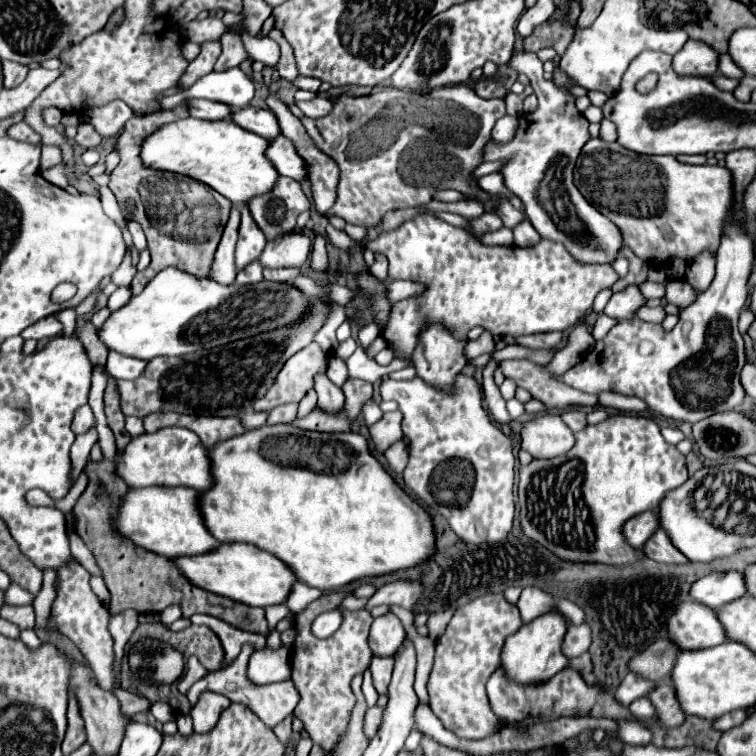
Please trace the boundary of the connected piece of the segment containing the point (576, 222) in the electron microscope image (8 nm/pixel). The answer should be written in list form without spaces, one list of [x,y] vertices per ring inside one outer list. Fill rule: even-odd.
[[[520,50],[510,58],[510,68],[528,76],[538,99],[538,110],[524,114],[514,140],[504,146],[488,142],[484,148],[484,160],[506,158],[508,164],[502,166],[504,184],[524,202],[526,216],[538,234],[546,240],[560,242],[566,250],[580,262],[610,264],[622,246],[622,236],[618,228],[592,208],[572,182],[572,170],[582,146],[590,140],[588,120],[576,110],[574,98],[554,88],[552,82],[542,78],[542,60],[534,52]]]

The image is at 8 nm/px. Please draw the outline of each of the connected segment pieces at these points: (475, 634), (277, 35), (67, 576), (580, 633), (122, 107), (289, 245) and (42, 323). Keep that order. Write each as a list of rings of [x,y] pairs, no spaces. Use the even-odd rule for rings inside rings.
[[[503,593],[486,594],[456,608],[448,628],[436,642],[434,666],[428,678],[430,708],[446,730],[460,738],[480,740],[506,724],[494,716],[488,704],[486,682],[500,666],[500,650],[504,638],[514,634],[520,626],[522,622],[518,608],[510,604]]]
[[[274,28],[274,30],[270,32],[270,38],[274,38],[274,40],[280,44],[280,48],[282,48],[282,58],[280,58],[278,66],[276,66],[276,70],[278,70],[278,74],[280,74],[284,80],[288,80],[288,82],[292,84],[292,82],[300,76],[300,72],[298,72],[298,68],[296,68],[294,52],[292,52],[288,40],[282,36],[282,32],[280,32],[278,28]]]
[[[74,562],[74,564],[58,568],[58,578],[60,578],[58,596],[56,596],[54,604],[52,604],[52,608],[54,608],[54,622],[56,622],[58,630],[62,634],[66,634],[80,648],[80,652],[86,656],[86,660],[90,662],[90,666],[96,672],[98,684],[104,690],[110,692],[110,690],[114,690],[114,684],[118,686],[118,674],[114,672],[112,638],[110,636],[102,636],[102,634],[106,634],[106,628],[108,628],[108,610],[98,600],[98,596],[92,592],[92,588],[88,584],[90,572],[86,568],[82,568],[80,564]]]
[[[570,624],[562,642],[562,652],[568,658],[580,656],[590,646],[590,626],[588,624]]]
[[[112,100],[108,106],[100,106],[100,108],[92,108],[88,112],[88,120],[94,124],[94,128],[104,136],[104,138],[110,138],[110,136],[116,136],[124,122],[128,118],[132,118],[132,110],[122,102],[122,100]]]
[[[290,232],[270,240],[260,256],[268,268],[302,268],[310,256],[312,240],[302,232]]]
[[[46,316],[42,320],[38,320],[36,324],[28,326],[20,336],[24,340],[34,338],[34,340],[44,340],[44,338],[54,338],[62,334],[62,324],[56,320],[56,316]]]

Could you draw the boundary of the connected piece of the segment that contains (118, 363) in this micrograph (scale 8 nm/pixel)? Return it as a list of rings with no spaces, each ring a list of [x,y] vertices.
[[[108,352],[108,360],[106,360],[106,370],[112,378],[118,380],[134,380],[136,376],[140,376],[140,372],[144,370],[146,362],[144,360],[134,360],[128,356],[120,356],[118,352]]]

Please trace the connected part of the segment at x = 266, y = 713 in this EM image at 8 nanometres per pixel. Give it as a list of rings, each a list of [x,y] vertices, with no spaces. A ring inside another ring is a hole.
[[[244,644],[244,656],[236,658],[228,668],[222,668],[222,670],[216,670],[216,672],[208,672],[202,680],[198,680],[198,682],[188,690],[186,696],[188,696],[190,704],[194,706],[196,700],[198,700],[198,696],[200,696],[202,692],[206,692],[206,690],[224,694],[224,696],[228,696],[232,702],[238,702],[238,704],[248,706],[266,726],[270,726],[270,728],[276,726],[276,728],[274,728],[274,734],[282,740],[282,744],[288,744],[290,740],[292,740],[294,744],[298,744],[300,734],[292,730],[292,720],[294,718],[292,710],[294,710],[294,706],[298,704],[300,694],[296,692],[296,686],[292,684],[292,680],[290,680],[290,682],[278,682],[278,684],[252,684],[252,682],[248,680],[248,676],[246,676],[248,658],[252,656],[252,652],[254,652],[254,646],[252,646],[252,644]]]

